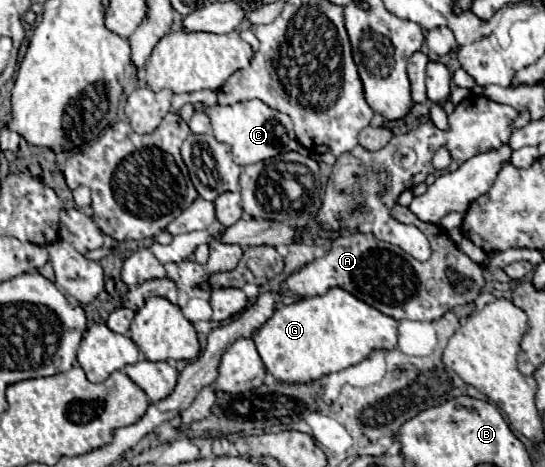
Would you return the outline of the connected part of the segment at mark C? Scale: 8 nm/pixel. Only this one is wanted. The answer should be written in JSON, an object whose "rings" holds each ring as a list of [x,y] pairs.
{"rings":[[[261,99],[243,101],[243,103],[229,105],[229,107],[215,105],[215,107],[207,109],[207,115],[211,117],[215,139],[221,143],[227,143],[231,147],[233,161],[241,167],[251,165],[251,163],[259,163],[259,161],[269,159],[269,157],[275,157],[283,151],[297,151],[299,149],[299,143],[295,139],[293,123],[291,123],[289,115],[271,109]]]}

